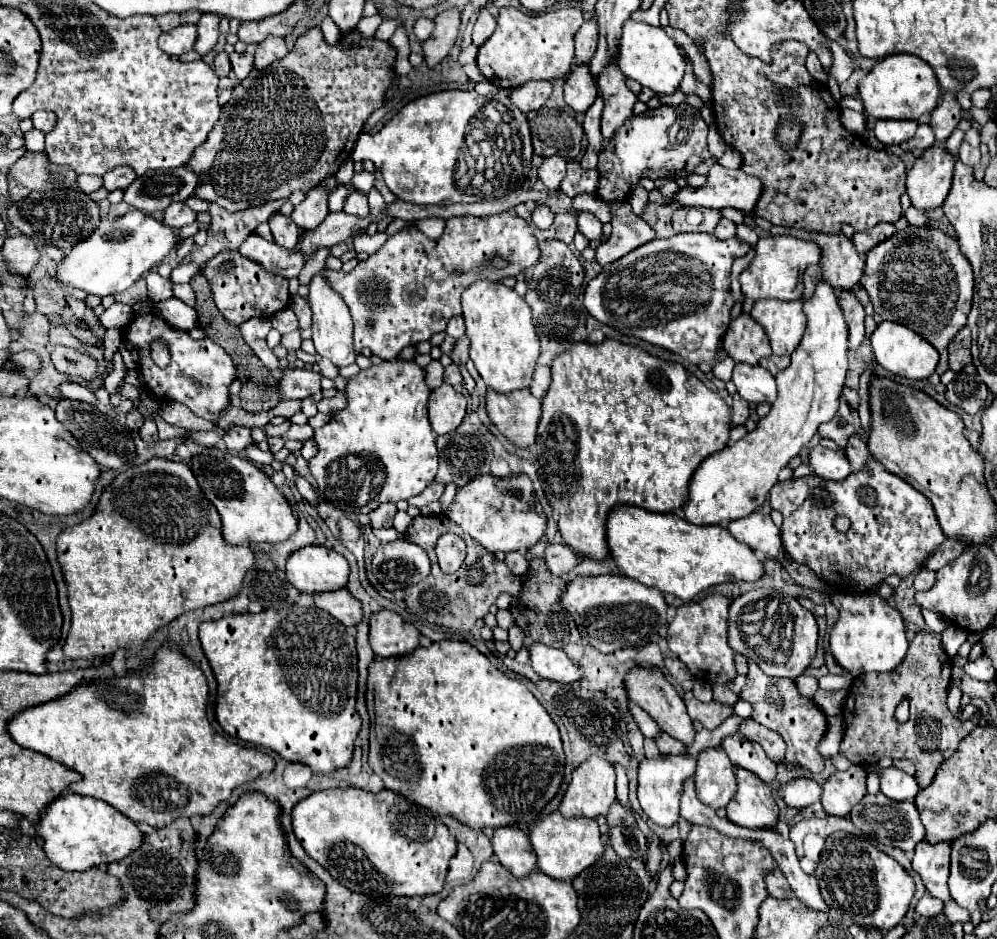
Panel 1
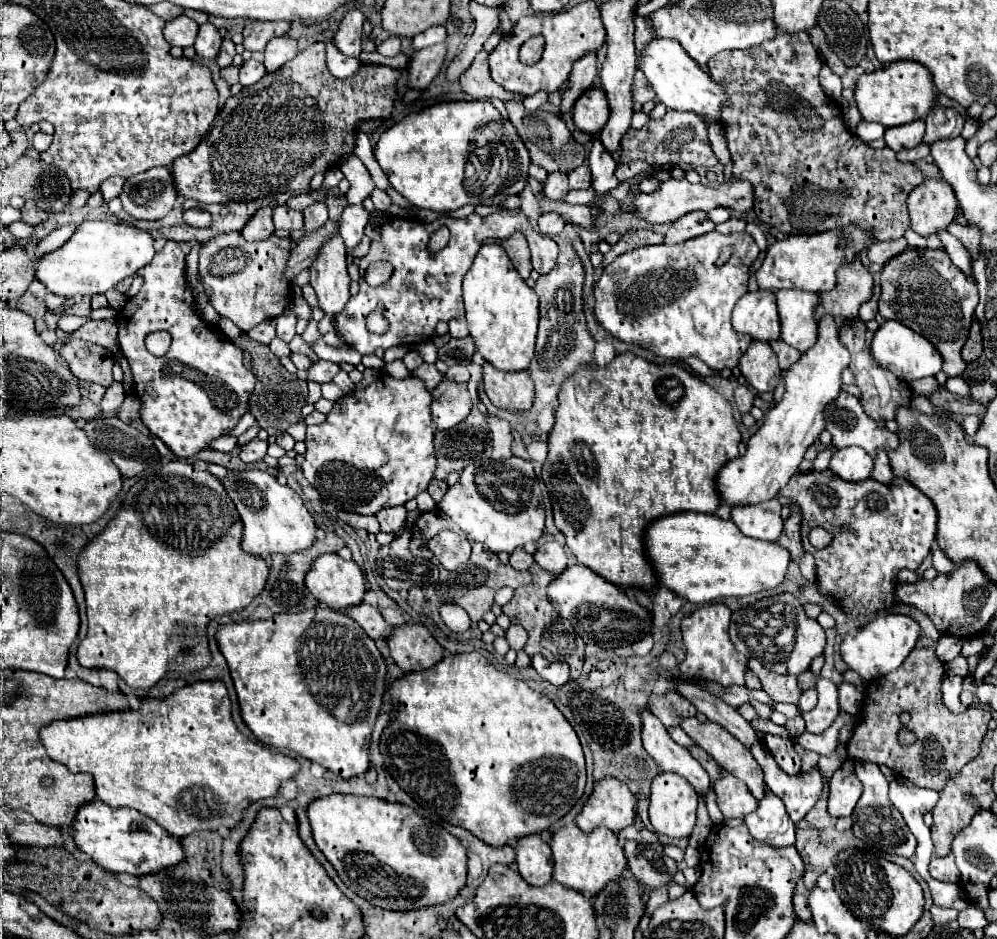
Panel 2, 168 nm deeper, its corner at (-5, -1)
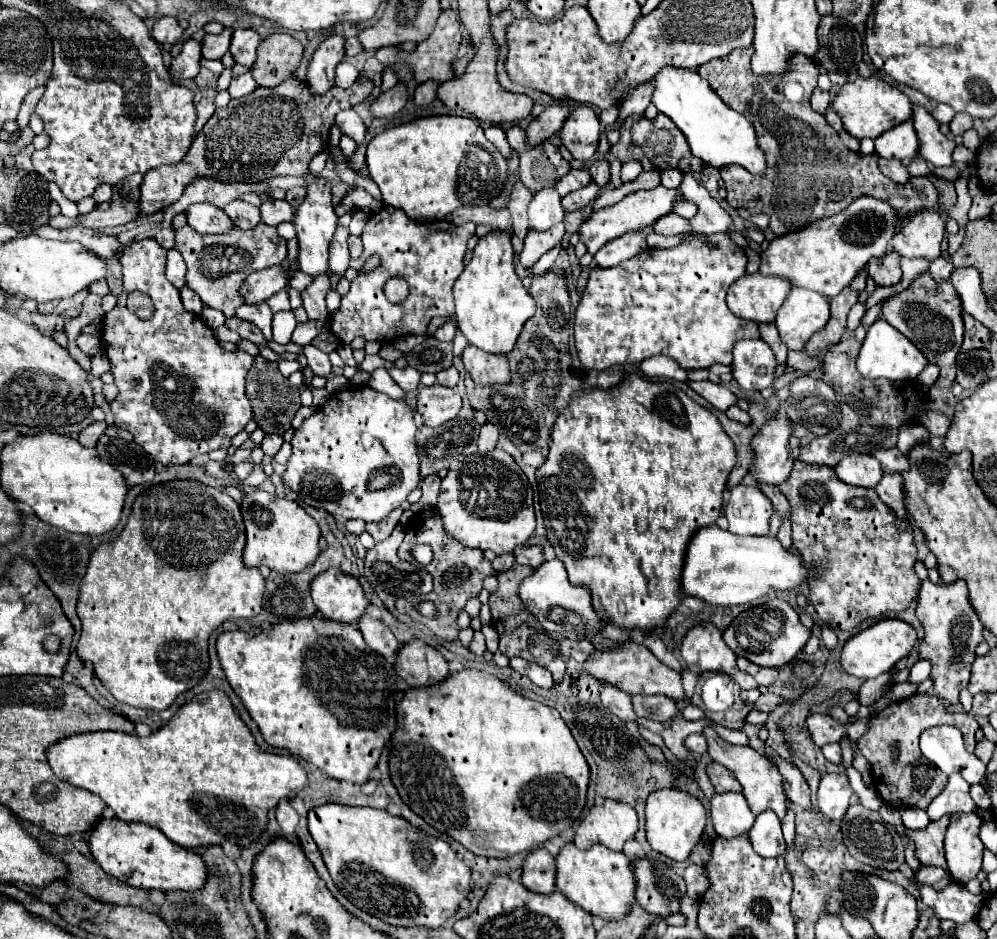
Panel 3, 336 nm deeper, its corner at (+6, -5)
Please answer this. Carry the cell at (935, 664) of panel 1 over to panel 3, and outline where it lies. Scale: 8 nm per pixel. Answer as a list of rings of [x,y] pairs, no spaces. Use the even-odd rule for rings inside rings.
[[[914,694],[900,702],[888,704],[884,710],[876,712],[870,718],[866,734],[858,740],[858,748],[860,748],[860,754],[872,764],[874,784],[876,784],[876,790],[878,790],[880,798],[884,800],[884,804],[896,806],[896,808],[898,806],[926,808],[932,802],[932,798],[944,790],[948,776],[944,772],[940,772],[940,768],[936,768],[928,760],[924,760],[918,744],[916,744],[916,740],[920,738],[920,732],[924,732],[930,726],[940,726],[940,724],[952,724],[954,728],[958,728],[966,740],[968,752],[974,752],[974,746],[976,746],[974,734],[980,728],[976,718],[966,712],[960,712],[960,714],[948,712],[938,696]],[[894,742],[898,742],[898,746],[900,746],[900,754],[898,754],[896,762],[892,762],[892,754],[890,754],[890,746]]]

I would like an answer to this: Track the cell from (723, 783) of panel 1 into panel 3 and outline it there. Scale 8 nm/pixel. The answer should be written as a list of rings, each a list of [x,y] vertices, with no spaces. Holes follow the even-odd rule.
[[[724,792],[710,798],[710,816],[714,830],[722,838],[746,834],[754,824],[754,814],[748,808],[742,792]]]

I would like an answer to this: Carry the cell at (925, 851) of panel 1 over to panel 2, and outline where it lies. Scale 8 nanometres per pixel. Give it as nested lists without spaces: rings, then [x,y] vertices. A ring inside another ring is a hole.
[[[949,854],[945,858],[933,856],[929,864],[929,872],[933,878],[943,880],[943,882],[959,882],[959,870],[955,866],[955,858]]]

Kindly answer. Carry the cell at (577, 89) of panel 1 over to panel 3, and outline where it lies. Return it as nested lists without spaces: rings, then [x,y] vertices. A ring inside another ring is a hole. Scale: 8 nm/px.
[[[584,104],[570,112],[560,130],[562,144],[580,162],[586,162],[594,156],[598,148],[598,138],[600,138],[600,120],[596,112]]]

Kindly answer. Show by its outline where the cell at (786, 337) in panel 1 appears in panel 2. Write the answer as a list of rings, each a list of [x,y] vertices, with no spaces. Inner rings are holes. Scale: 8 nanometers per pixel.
[[[781,290],[777,292],[777,308],[781,316],[781,338],[799,352],[809,350],[817,342],[817,324],[813,318],[821,296],[817,292]]]

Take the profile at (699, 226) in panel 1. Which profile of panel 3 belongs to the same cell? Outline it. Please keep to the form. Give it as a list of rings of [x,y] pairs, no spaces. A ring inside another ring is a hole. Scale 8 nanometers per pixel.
[[[670,214],[670,216],[664,216],[660,218],[656,224],[654,224],[654,232],[656,234],[662,234],[662,236],[678,236],[678,234],[688,234],[692,232],[690,230],[690,222],[678,214]]]

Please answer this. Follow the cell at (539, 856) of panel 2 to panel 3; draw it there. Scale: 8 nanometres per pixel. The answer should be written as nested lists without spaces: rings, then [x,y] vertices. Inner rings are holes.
[[[534,848],[522,864],[522,884],[538,894],[550,894],[556,882],[556,864],[546,848]]]

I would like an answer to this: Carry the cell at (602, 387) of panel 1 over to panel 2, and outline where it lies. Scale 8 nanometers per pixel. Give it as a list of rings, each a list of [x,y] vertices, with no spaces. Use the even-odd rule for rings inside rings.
[[[625,352],[615,356],[615,360],[605,366],[605,368],[579,368],[579,372],[571,374],[559,392],[559,408],[557,408],[557,422],[553,432],[549,434],[549,456],[543,464],[543,482],[549,492],[549,500],[553,504],[553,514],[555,514],[555,526],[565,534],[567,538],[567,548],[569,552],[577,558],[579,564],[589,566],[593,572],[599,576],[607,578],[615,586],[623,588],[625,592],[639,588],[639,590],[649,590],[655,588],[657,574],[655,568],[651,566],[651,560],[645,554],[645,530],[649,524],[661,516],[671,516],[679,512],[703,512],[703,514],[715,514],[715,510],[721,506],[721,496],[717,492],[717,474],[719,470],[739,456],[739,442],[741,442],[741,432],[737,428],[737,422],[733,418],[733,410],[729,402],[713,390],[709,384],[699,380],[695,374],[685,370],[683,366],[657,366],[647,362],[641,356],[635,356],[633,352]]]

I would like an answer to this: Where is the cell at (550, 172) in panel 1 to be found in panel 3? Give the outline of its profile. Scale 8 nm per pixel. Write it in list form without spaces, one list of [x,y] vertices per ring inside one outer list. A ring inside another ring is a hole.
[[[542,188],[534,194],[530,206],[528,206],[528,218],[530,228],[546,230],[558,222],[564,220],[564,208],[560,204],[560,194],[556,188]]]

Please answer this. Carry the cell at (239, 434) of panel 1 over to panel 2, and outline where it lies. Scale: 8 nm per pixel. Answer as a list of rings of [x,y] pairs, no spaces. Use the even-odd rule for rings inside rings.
[[[255,438],[255,440],[251,440],[251,442],[247,442],[247,444],[243,446],[239,458],[241,458],[243,462],[257,462],[257,460],[261,460],[265,454],[267,454],[267,442]]]

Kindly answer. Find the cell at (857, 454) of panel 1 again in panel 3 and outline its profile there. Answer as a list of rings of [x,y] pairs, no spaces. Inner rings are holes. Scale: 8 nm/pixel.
[[[886,472],[874,490],[880,496],[880,500],[896,512],[898,518],[908,518],[908,512],[904,508],[904,492],[902,492],[902,476],[900,474]]]

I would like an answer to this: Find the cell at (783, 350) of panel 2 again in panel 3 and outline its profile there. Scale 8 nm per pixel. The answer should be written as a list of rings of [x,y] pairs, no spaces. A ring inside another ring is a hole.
[[[760,324],[760,338],[772,348],[778,364],[786,364],[786,354],[788,354],[788,348],[784,346],[784,342],[780,340],[778,336],[778,330],[774,324]]]

